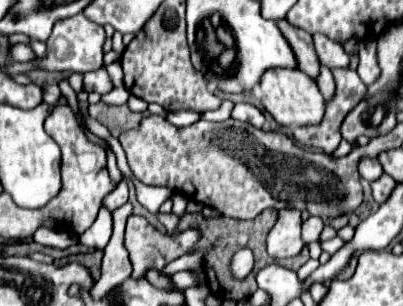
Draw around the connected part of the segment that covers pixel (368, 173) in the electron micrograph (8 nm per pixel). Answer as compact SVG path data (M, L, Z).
M365 158L365 160L361 160L361 164L359 164L359 174L361 174L365 180L373 182L373 180L377 180L377 176L383 174L383 168L381 168L379 160Z

